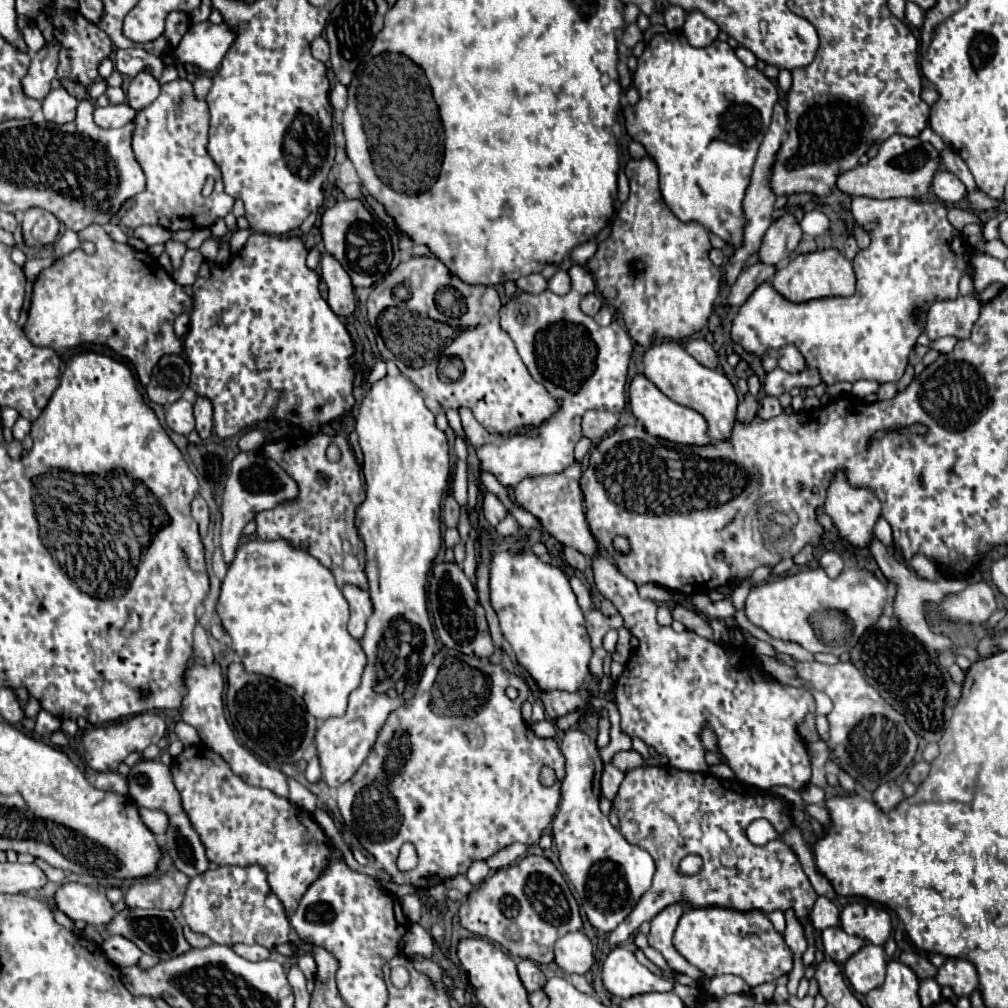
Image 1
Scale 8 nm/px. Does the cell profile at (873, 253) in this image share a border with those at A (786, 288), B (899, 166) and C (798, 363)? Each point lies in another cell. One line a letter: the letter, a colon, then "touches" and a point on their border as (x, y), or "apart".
A: touches (818, 298)
B: touches (887, 198)
C: touches (797, 349)

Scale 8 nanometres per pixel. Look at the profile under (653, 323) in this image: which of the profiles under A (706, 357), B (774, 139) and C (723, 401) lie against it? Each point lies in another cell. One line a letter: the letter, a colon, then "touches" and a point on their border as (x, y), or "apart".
A: touches (689, 337)
B: touches (722, 276)
C: touches (662, 339)

